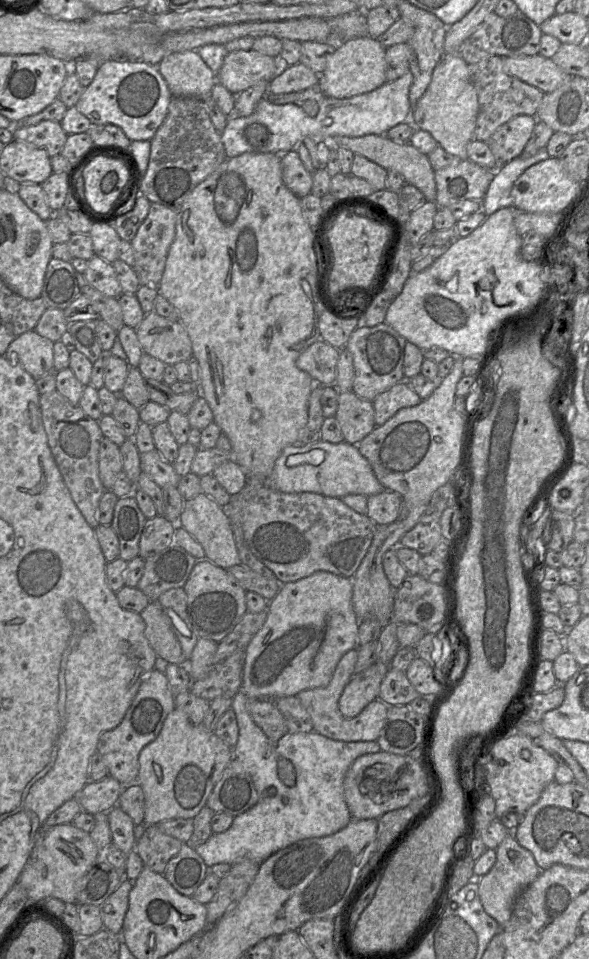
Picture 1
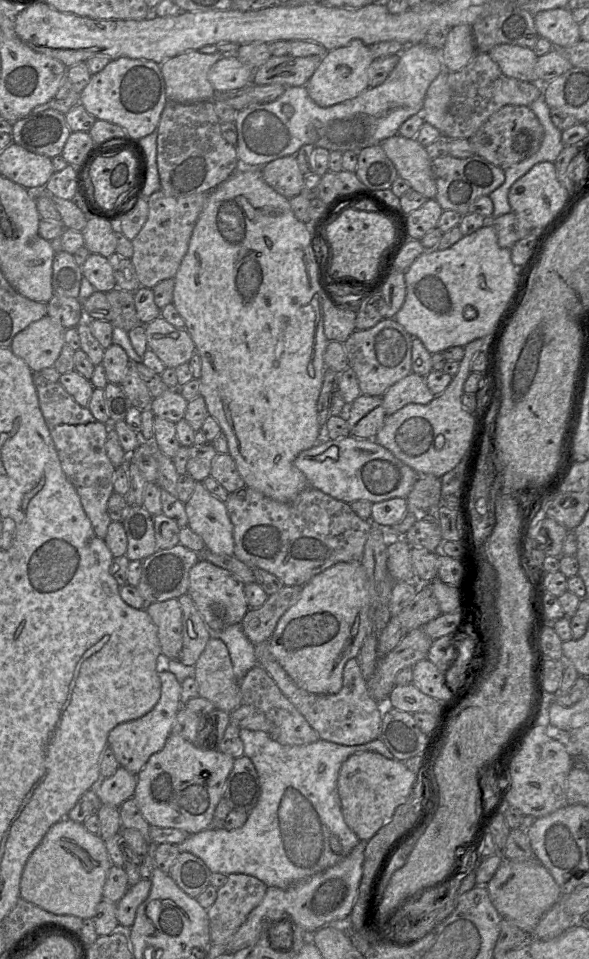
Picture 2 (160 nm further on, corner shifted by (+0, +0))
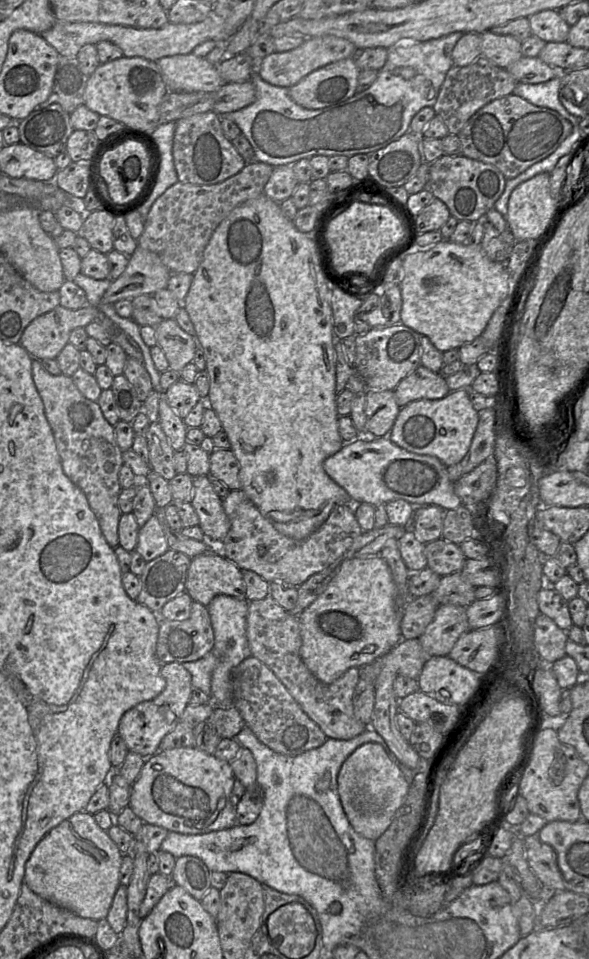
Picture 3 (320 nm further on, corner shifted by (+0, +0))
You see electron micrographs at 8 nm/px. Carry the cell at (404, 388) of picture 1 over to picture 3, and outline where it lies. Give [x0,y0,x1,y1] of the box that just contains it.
[393,365,451,407]

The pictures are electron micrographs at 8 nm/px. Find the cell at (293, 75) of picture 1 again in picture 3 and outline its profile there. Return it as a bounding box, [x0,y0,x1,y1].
[214,80,256,115]

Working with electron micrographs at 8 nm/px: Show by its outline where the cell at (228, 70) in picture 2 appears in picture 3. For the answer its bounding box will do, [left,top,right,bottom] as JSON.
[156,53,226,92]

